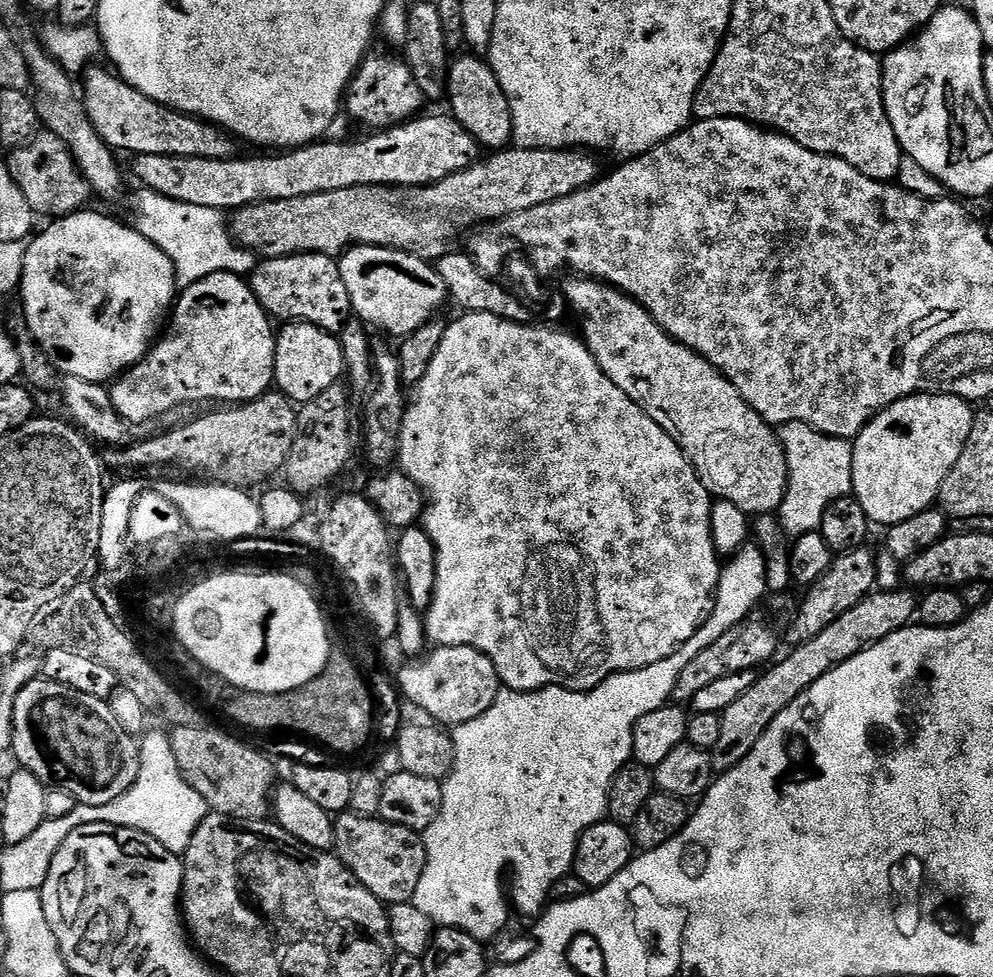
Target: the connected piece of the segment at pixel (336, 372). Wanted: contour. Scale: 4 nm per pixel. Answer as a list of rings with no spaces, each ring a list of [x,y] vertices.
[[[288,322],[276,332],[274,384],[283,396],[299,406],[318,398],[330,386],[341,383],[345,375],[344,355],[339,339],[333,333],[313,324]]]

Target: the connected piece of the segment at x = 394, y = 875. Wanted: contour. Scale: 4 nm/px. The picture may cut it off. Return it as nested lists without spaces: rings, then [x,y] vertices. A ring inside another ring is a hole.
[[[351,810],[339,813],[334,823],[335,855],[352,871],[354,878],[386,906],[409,903],[418,890],[418,882],[422,882],[422,870],[426,870],[423,835],[413,828],[391,824],[375,816],[359,816]]]

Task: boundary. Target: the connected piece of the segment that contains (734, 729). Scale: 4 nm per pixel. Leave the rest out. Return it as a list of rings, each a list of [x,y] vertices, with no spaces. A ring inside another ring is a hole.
[[[908,590],[869,592],[862,602],[850,606],[846,614],[830,622],[830,626],[826,626],[822,634],[810,638],[810,642],[795,645],[785,660],[777,659],[771,667],[764,670],[769,672],[761,671],[754,686],[750,686],[750,690],[746,690],[742,698],[730,702],[730,706],[726,706],[726,710],[720,713],[722,738],[718,738],[718,746],[711,753],[713,765],[717,769],[727,770],[742,763],[746,754],[754,750],[758,738],[762,738],[770,722],[774,722],[774,718],[778,718],[778,714],[782,714],[782,710],[786,710],[786,706],[790,706],[790,702],[794,702],[798,694],[814,686],[818,678],[822,678],[842,662],[854,658],[870,645],[882,642],[882,638],[890,638],[890,634],[909,627],[916,616],[918,600],[915,595],[911,596],[911,591],[904,591]]]

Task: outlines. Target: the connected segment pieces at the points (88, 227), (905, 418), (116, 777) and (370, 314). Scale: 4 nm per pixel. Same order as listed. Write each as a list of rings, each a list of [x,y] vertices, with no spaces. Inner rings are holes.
[[[88,211],[53,219],[41,236],[31,237],[18,296],[24,299],[22,315],[30,334],[47,356],[51,356],[57,369],[64,376],[104,384],[148,355],[158,336],[156,323],[160,316],[169,315],[178,296],[178,285],[170,258],[166,258],[154,242],[143,239],[135,227],[127,223],[119,224],[108,216]]]
[[[907,396],[884,408],[860,431],[852,444],[852,495],[862,510],[866,510],[873,525],[906,522],[906,518],[914,518],[914,514],[922,514],[937,503],[946,474],[950,474],[954,462],[958,462],[958,454],[962,454],[966,438],[970,438],[974,419],[972,408],[973,405],[960,396]]]
[[[43,678],[34,679],[26,686],[22,686],[22,690],[12,700],[12,747],[10,752],[11,755],[16,755],[15,763],[19,767],[34,774],[34,778],[41,780],[45,786],[55,785],[57,788],[66,790],[66,794],[73,796],[77,805],[80,806],[106,806],[106,802],[114,802],[114,798],[126,794],[126,790],[130,790],[130,786],[134,786],[140,769],[140,745],[134,739],[133,733],[126,731],[120,725],[108,700],[99,700],[90,694],[82,694],[70,686],[62,686],[58,682],[50,682]]]
[[[358,244],[343,253],[338,260],[342,282],[346,282],[346,294],[350,294],[352,311],[365,325],[373,329],[381,328],[384,332],[389,332],[395,338],[403,338],[410,335],[418,326],[422,326],[427,320],[433,319],[436,312],[443,306],[444,300],[449,299],[448,288],[442,282],[440,273],[429,261],[419,260],[416,256],[411,256],[398,250],[389,248],[379,248],[378,246],[366,246]]]

